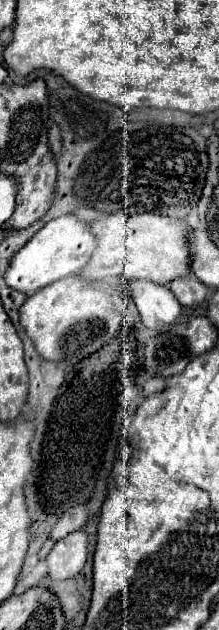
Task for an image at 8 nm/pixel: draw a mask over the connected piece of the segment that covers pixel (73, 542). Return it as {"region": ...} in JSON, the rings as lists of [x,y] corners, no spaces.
{"region":[[[82,530],[68,534],[66,538],[58,540],[52,552],[46,556],[48,576],[56,580],[76,576],[84,568],[86,556],[88,556],[88,534]]]}

